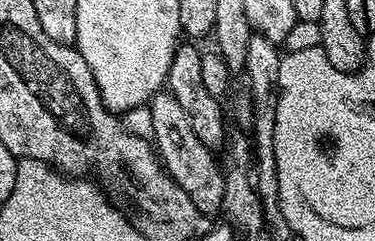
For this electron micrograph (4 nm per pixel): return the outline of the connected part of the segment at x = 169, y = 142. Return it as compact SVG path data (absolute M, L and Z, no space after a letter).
M162 91L147 102L147 108L151 115L152 136L157 136L155 149L159 154L169 177L176 185L187 191L191 203L199 207L199 211L210 215L221 213L223 203L223 183L225 174L222 162L214 150L209 149L199 135L195 135L195 127L191 127L191 119L187 117L175 95L168 91Z

